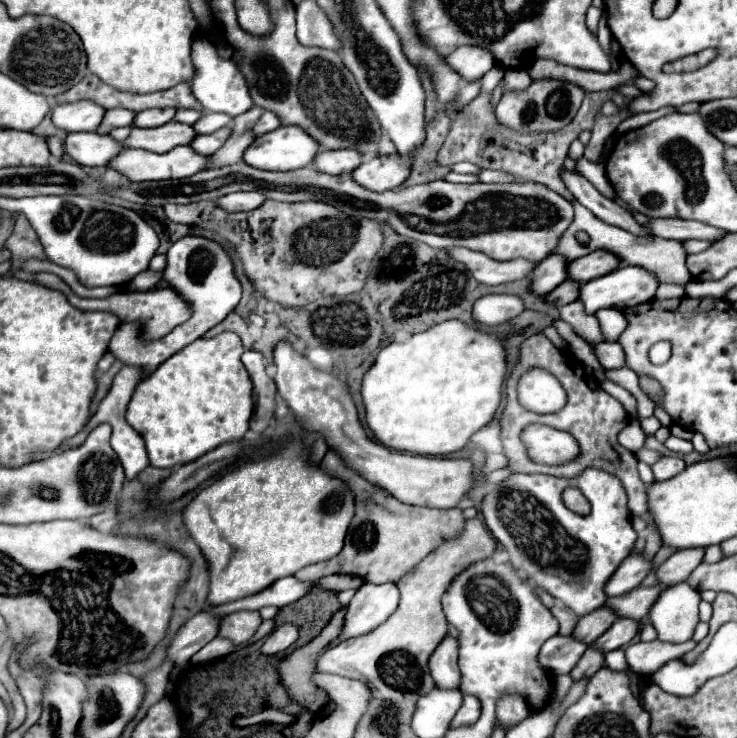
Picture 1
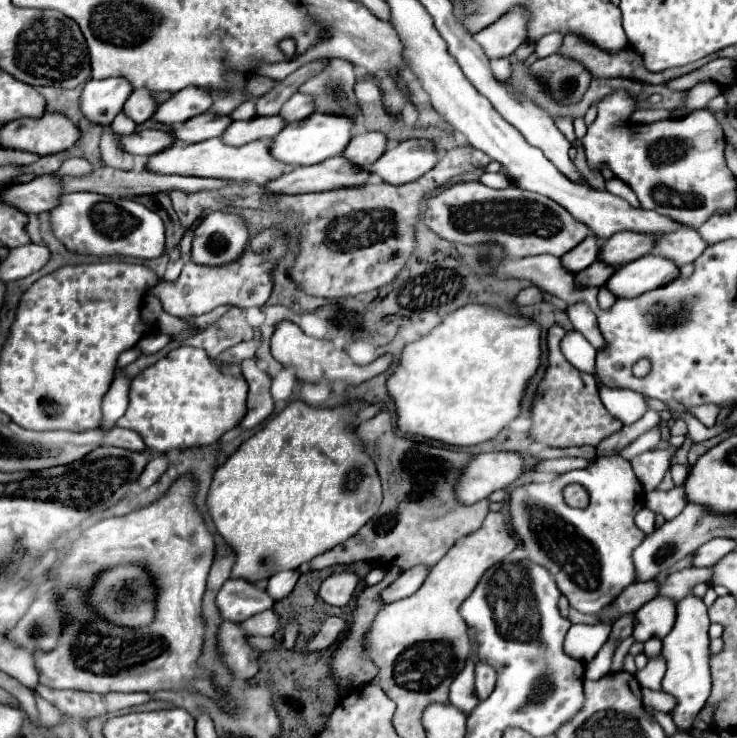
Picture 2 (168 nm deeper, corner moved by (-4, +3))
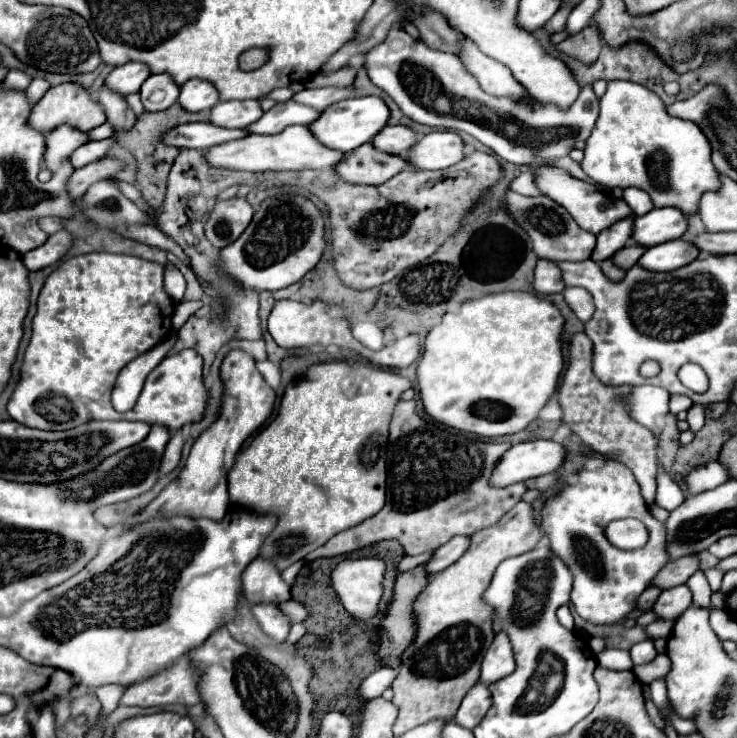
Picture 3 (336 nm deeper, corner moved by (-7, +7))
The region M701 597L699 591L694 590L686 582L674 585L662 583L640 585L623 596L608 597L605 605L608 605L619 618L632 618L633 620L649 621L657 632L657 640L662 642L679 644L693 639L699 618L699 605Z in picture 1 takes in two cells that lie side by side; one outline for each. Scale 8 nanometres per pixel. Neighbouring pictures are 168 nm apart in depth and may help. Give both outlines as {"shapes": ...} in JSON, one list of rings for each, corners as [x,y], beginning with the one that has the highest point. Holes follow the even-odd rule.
{"shapes":[[[[686,582],[669,585],[663,590],[656,603],[652,605],[648,621],[656,628],[657,640],[662,642],[679,644],[693,639],[699,618],[699,605],[701,597],[699,591],[694,590]]],[[[657,583],[653,586],[640,585],[623,596],[608,597],[605,605],[608,605],[619,618],[632,618],[633,620],[647,621],[650,609],[656,603],[663,590],[669,585]]]]}

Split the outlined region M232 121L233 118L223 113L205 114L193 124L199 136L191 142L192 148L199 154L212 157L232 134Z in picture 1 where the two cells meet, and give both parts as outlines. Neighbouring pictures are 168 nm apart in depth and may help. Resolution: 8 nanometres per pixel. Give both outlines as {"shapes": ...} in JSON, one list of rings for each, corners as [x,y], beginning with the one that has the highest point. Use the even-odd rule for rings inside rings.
{"shapes":[[[[207,113],[200,120],[197,120],[193,127],[199,135],[208,135],[222,127],[232,126],[232,121],[233,118],[223,113]]],[[[231,126],[222,127],[212,134],[196,136],[191,142],[191,146],[192,148],[195,148],[195,151],[199,152],[199,154],[212,157],[219,148],[224,146],[224,143],[227,142],[228,137],[231,134]]]]}

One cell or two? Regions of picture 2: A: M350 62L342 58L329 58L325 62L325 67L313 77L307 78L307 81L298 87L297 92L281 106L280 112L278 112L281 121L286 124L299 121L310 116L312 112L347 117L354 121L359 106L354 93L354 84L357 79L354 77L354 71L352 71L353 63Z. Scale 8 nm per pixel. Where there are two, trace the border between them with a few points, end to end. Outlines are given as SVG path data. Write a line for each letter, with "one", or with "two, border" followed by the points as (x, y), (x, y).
A: two, border (297, 92), (302, 92), (311, 97), (313, 111)

